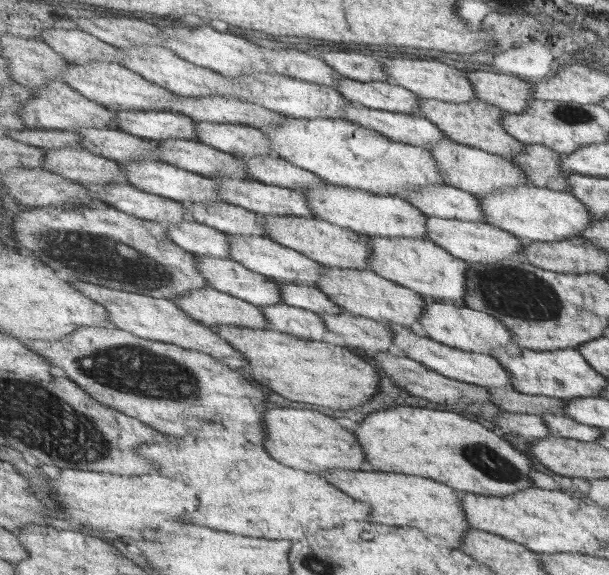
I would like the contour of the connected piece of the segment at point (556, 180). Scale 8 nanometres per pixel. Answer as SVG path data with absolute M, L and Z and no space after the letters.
M524 145L524 149L515 156L510 157L512 161L524 172L528 178L528 184L543 187L549 190L567 191L567 172L562 170L562 154L551 150L543 145Z

